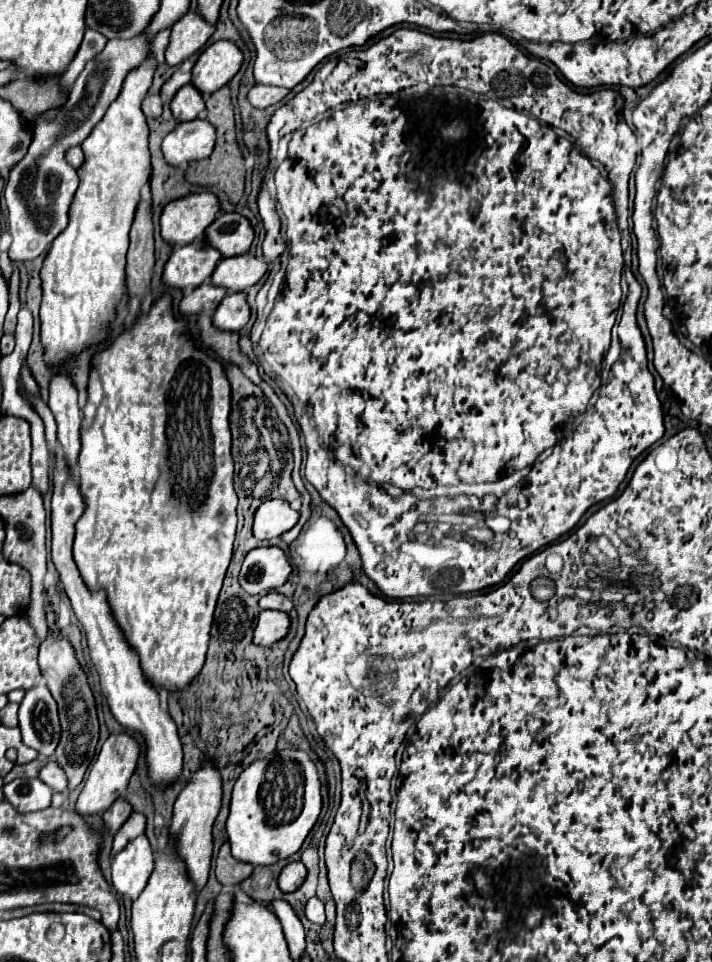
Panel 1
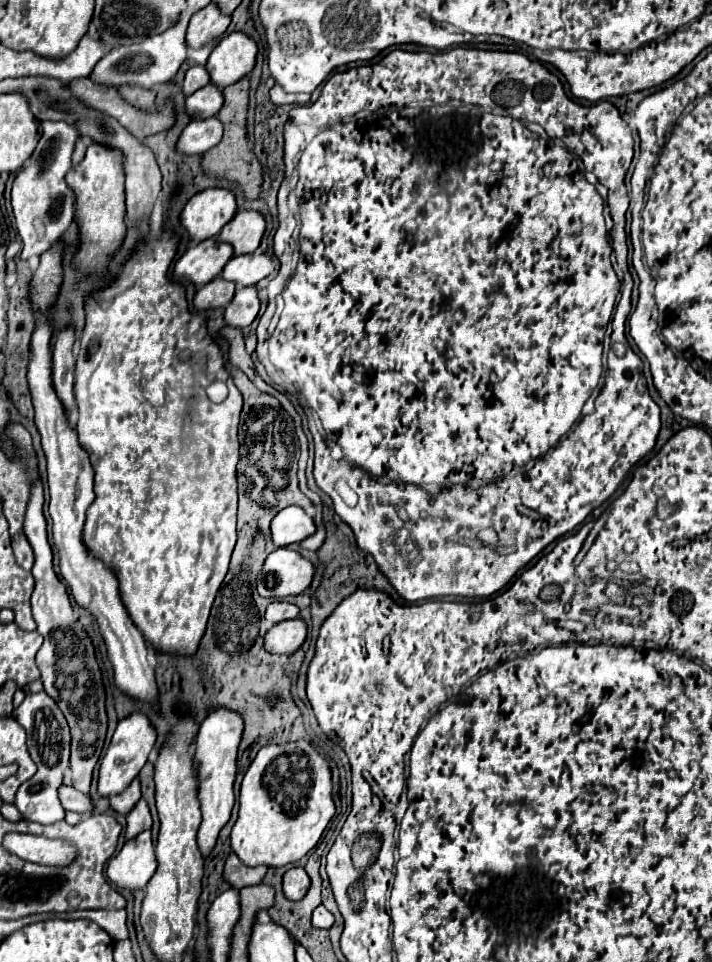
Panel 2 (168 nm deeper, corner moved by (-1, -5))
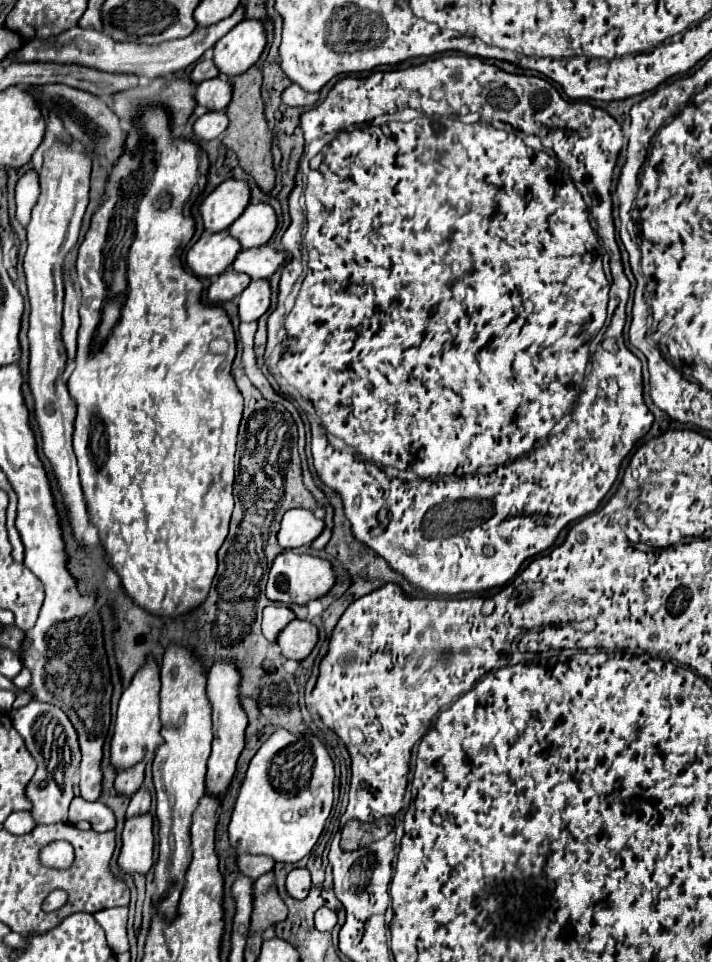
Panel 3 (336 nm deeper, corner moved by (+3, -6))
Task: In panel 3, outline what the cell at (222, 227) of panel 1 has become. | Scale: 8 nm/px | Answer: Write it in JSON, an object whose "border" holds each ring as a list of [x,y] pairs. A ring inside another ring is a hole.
{"border":[[[249,204],[245,212],[247,214],[241,214],[229,226],[229,234],[241,244],[243,250],[267,244],[277,226],[277,216],[273,208],[269,204]]]}

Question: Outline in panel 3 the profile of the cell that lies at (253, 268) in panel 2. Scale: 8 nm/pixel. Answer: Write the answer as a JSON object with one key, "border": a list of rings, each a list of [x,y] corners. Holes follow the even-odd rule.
{"border":[[[259,246],[251,250],[241,250],[235,262],[231,264],[231,270],[247,274],[253,280],[259,280],[259,278],[269,278],[281,264],[283,264],[281,252],[269,246]]]}

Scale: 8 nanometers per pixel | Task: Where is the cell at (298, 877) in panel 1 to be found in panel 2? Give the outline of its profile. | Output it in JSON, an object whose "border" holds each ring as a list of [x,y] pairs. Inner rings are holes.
{"border":[[[293,867],[283,877],[283,891],[285,891],[285,897],[291,901],[303,899],[305,893],[309,891],[309,885],[311,885],[311,879],[303,867]]]}

